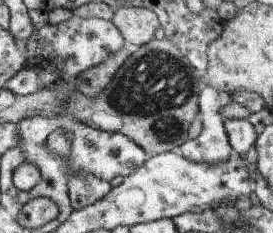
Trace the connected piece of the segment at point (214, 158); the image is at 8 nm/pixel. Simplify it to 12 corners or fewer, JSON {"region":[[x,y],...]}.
{"region":[[200,91],[202,133],[177,153],[192,162],[217,164],[234,152],[220,107],[226,91]]}

